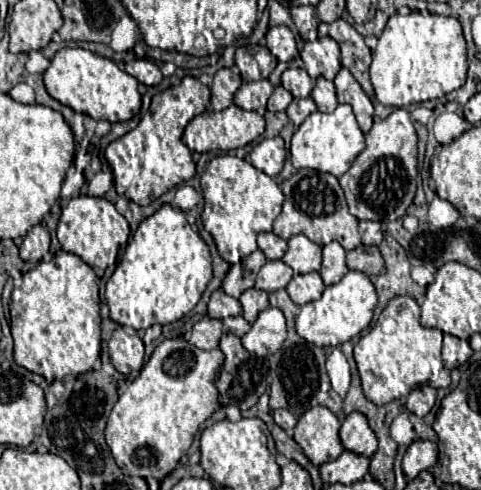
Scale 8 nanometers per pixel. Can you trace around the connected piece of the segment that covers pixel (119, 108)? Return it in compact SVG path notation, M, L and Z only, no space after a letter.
M63 47L51 59L49 69L43 73L47 93L57 99L59 103L85 113L93 119L107 119L115 121L129 121L141 109L141 95L139 95L139 81L129 73L121 71L111 59L91 53L81 47Z

